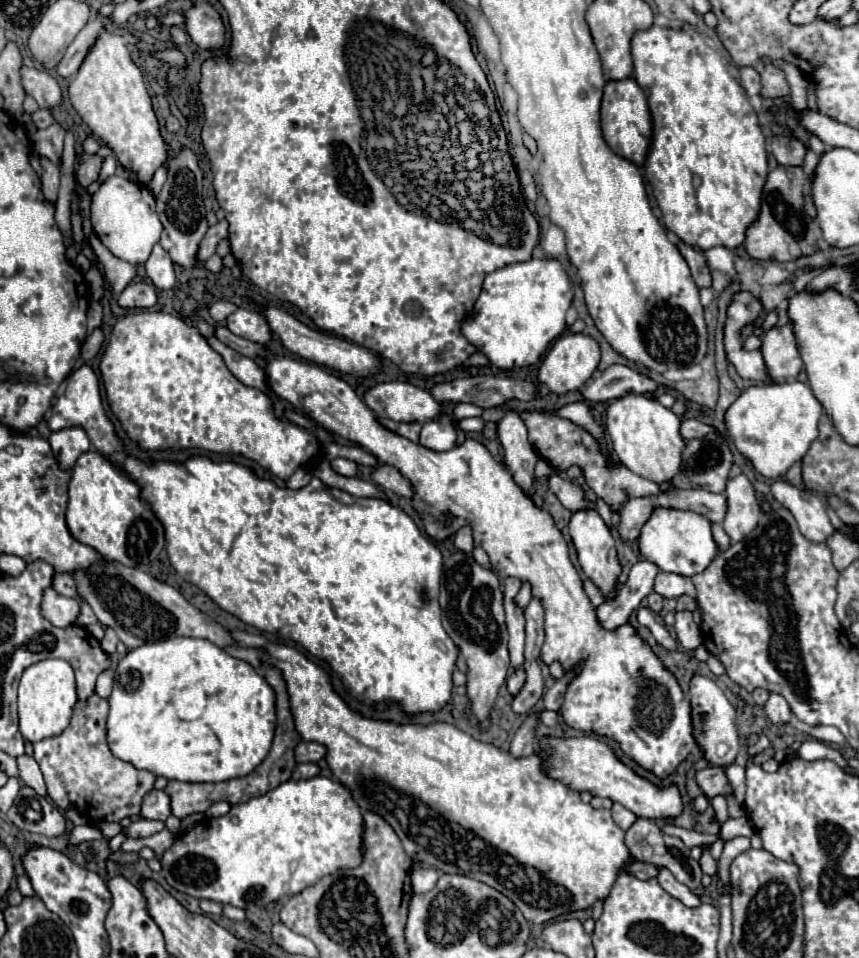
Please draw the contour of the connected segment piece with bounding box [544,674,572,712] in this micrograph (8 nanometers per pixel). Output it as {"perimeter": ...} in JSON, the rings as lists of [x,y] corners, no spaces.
{"perimeter":[[[564,674],[562,680],[554,682],[554,684],[546,690],[546,694],[544,694],[544,708],[556,710],[556,712],[560,710],[562,700],[564,700],[564,690],[566,690],[566,684],[568,684],[570,678],[572,678],[572,674]]]}

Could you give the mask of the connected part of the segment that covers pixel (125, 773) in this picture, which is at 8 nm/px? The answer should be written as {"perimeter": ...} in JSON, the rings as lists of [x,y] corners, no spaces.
{"perimeter":[[[98,694],[84,702],[76,702],[70,726],[60,734],[40,742],[34,742],[34,760],[38,762],[48,796],[58,808],[66,808],[68,802],[84,808],[88,814],[94,808],[94,820],[120,822],[122,818],[140,814],[142,798],[154,788],[156,776],[146,770],[136,770],[132,764],[116,758],[106,740],[106,716],[108,702]]]}

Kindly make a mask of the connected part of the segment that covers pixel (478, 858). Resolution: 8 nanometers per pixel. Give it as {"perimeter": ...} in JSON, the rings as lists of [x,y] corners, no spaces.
{"perimeter":[[[232,632],[232,636],[238,646],[264,648],[264,662],[282,670],[300,736],[328,748],[326,762],[334,778],[350,788],[362,812],[374,810],[388,820],[388,824],[398,832],[398,838],[410,858],[434,866],[440,872],[468,876],[496,888],[506,894],[532,924],[544,924],[566,914],[566,910],[592,908],[596,898],[604,900],[610,894],[616,876],[628,866],[630,852],[624,844],[624,830],[614,824],[610,810],[596,810],[590,804],[584,804],[580,800],[580,792],[548,778],[536,754],[528,758],[514,758],[510,752],[502,752],[492,744],[474,740],[470,734],[448,722],[394,724],[364,718],[334,690],[330,674],[308,660],[302,652],[290,646],[270,644],[256,634]]]}

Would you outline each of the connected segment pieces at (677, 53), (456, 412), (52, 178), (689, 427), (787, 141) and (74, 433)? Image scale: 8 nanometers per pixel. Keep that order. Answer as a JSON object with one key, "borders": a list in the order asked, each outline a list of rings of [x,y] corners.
{"borders":[[[[654,24],[644,32],[636,32],[632,38],[632,58],[634,80],[648,98],[654,126],[654,142],[646,160],[646,178],[658,200],[666,228],[700,250],[712,246],[738,248],[746,238],[746,228],[752,226],[760,214],[762,188],[768,176],[766,138],[748,102],[746,90],[728,74],[720,54],[706,46],[704,38],[690,26],[674,30]]],[[[456,404],[454,410],[452,410],[452,416],[456,420],[460,418],[470,418],[470,416],[480,416],[482,414],[482,408],[476,406],[476,404]]],[[[40,156],[40,166],[42,166],[42,190],[44,190],[44,196],[46,196],[46,200],[56,202],[58,186],[60,186],[60,170],[48,158],[42,158],[42,156]]],[[[690,418],[690,420],[684,420],[684,422],[682,422],[680,432],[682,432],[682,438],[684,438],[684,440],[690,440],[690,438],[704,438],[704,436],[710,434],[710,432],[716,432],[716,428],[710,426],[710,424],[704,424],[702,420]]],[[[774,136],[772,138],[772,154],[780,166],[800,166],[806,156],[806,146],[796,138]]],[[[64,428],[64,430],[52,432],[48,442],[62,470],[70,470],[76,464],[78,456],[90,450],[90,440],[82,428]]]]}

